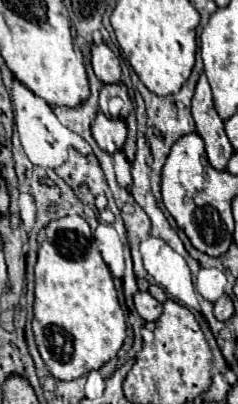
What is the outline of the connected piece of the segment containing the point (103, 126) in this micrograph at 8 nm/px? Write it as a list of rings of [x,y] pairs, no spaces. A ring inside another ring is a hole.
[[[98,112],[98,116],[94,118],[94,124],[92,124],[92,136],[102,150],[112,154],[116,150],[122,150],[122,146],[124,146],[126,124],[124,124],[124,120],[106,120],[106,116],[102,116],[102,112]]]

